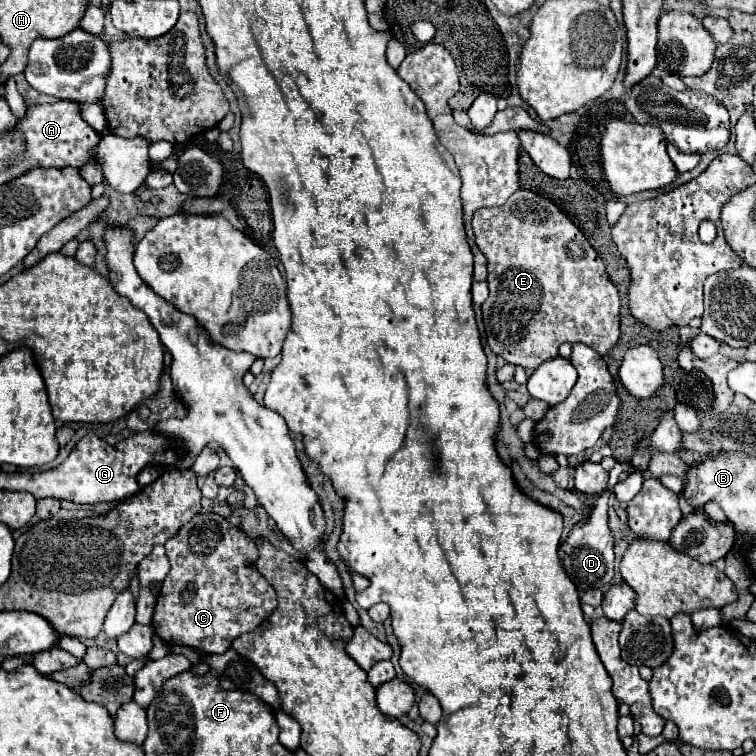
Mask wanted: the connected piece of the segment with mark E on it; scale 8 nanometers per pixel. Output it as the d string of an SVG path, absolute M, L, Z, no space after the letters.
M517 190L503 206L477 210L475 218L473 218L473 232L475 232L475 238L477 238L477 246L481 248L483 256L487 258L487 272L489 272L489 278L491 278L491 282L487 282L489 284L489 298L487 298L487 302L481 308L483 308L487 344L497 356L505 358L509 364L519 364L523 368L535 370L545 360L555 358L557 356L557 348L563 342L571 342L571 344L583 342L583 344L591 346L595 352L599 352L599 354L607 354L615 346L615 342L619 340L619 334L621 334L619 332L619 308L621 308L621 302L619 302L617 288L609 280L609 276L605 272L605 262L597 256L597 252L593 250L589 240L581 234L581 230L557 206L553 206L553 202L549 202L547 198L543 198L543 196L539 196L539 194L531 192L531 190Z

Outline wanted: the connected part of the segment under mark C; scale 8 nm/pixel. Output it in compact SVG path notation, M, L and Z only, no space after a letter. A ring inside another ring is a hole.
M219 514L193 516L169 542L165 542L165 550L167 558L171 560L171 570L159 590L151 624L155 634L161 636L163 642L171 646L199 648L205 654L223 654L231 648L231 642L239 634L253 632L277 608L277 594L273 586L269 586L269 582L259 574L255 566L259 558L255 542L241 528L233 526L231 522L227 524L227 518ZM241 538L245 544L243 550L239 550Z

